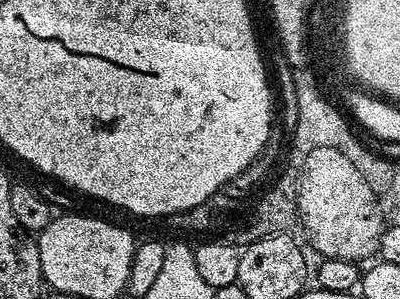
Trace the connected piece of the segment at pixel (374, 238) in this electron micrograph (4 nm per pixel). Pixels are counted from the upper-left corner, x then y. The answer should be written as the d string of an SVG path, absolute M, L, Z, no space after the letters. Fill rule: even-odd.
M316 147L306 151L302 159L302 173L298 177L298 216L315 251L322 253L318 255L323 258L369 262L378 253L384 228L375 187L368 185L368 178L360 173L360 167L348 159L345 148Z

